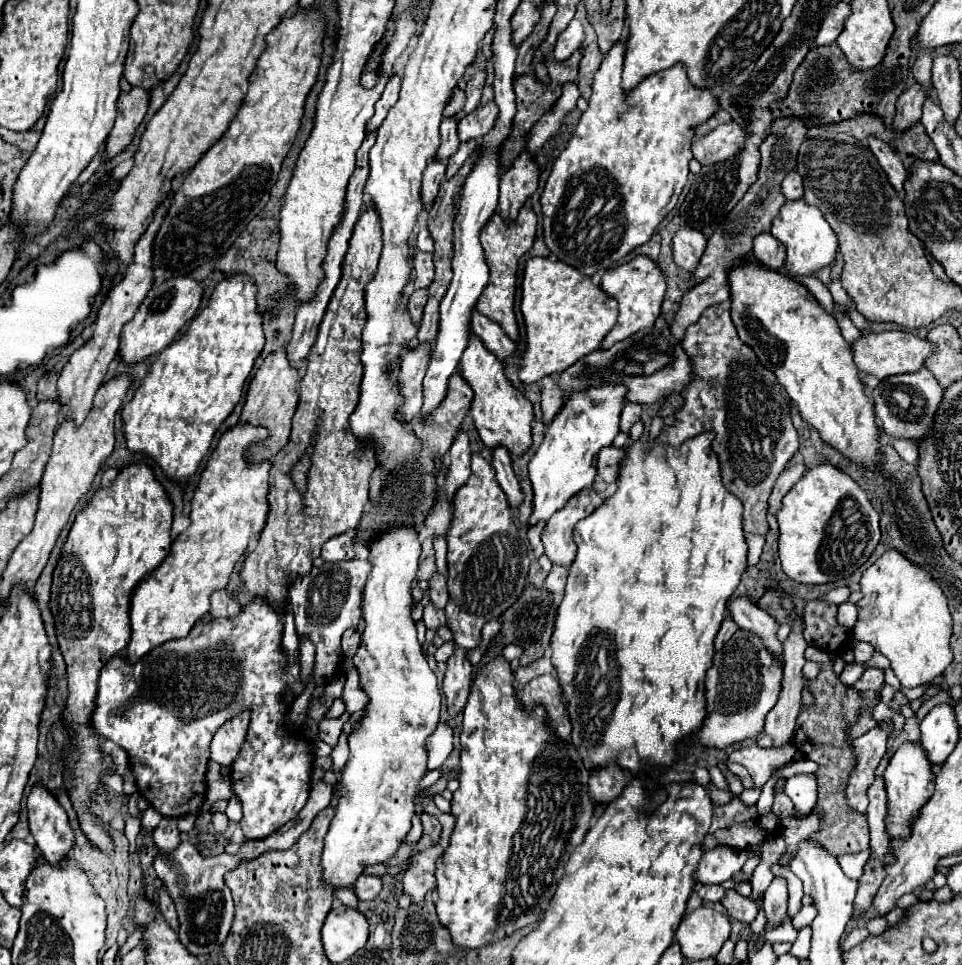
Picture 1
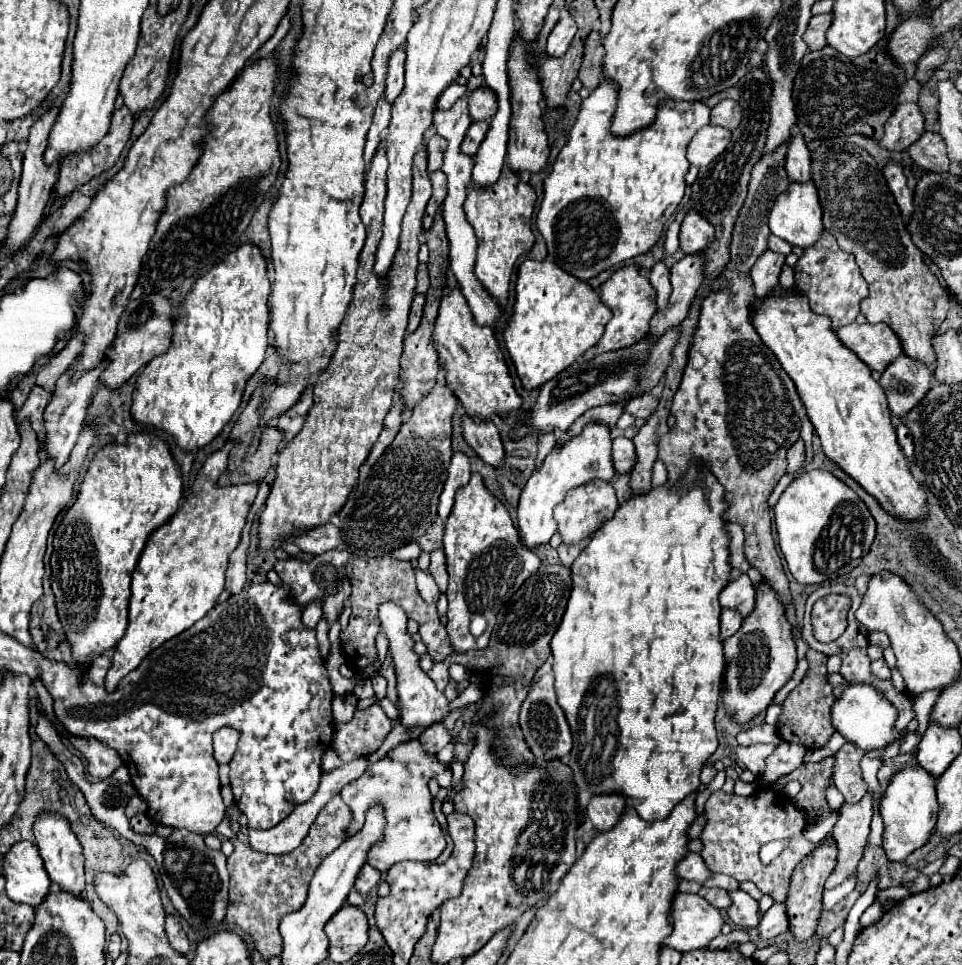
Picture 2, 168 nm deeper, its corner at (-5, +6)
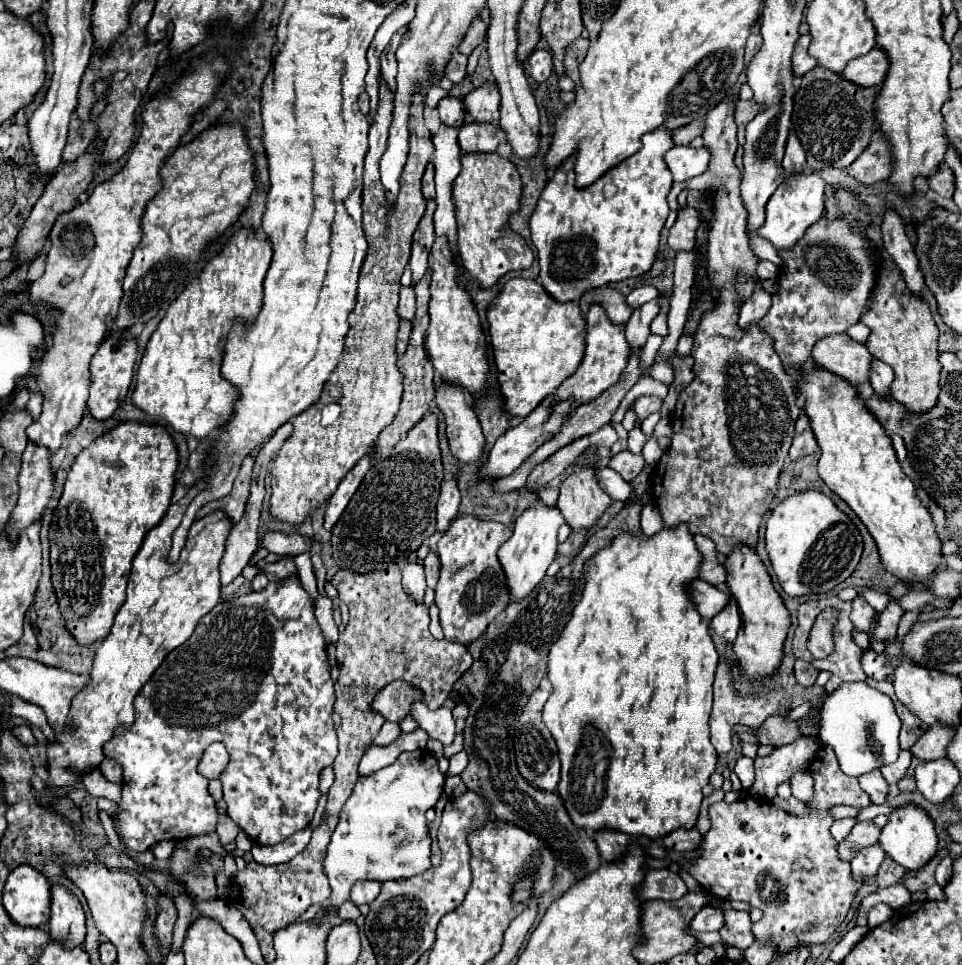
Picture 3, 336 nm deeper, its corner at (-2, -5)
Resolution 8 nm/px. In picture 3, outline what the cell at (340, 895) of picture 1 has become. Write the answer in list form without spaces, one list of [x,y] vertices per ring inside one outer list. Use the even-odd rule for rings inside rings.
[[[345,901],[339,909],[337,909],[337,915],[345,921],[345,919],[349,919],[349,921],[355,921],[361,913],[359,913],[359,909],[351,903],[351,901]]]

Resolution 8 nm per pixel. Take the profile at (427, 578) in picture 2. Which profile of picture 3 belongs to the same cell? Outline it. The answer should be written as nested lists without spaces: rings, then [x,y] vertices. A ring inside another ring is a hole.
[[[407,563],[403,567],[403,589],[413,601],[423,601],[425,593],[425,573],[421,563]]]

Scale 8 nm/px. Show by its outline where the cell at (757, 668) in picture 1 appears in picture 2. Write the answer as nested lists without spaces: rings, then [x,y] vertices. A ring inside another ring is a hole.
[[[768,584],[756,588],[756,608],[750,618],[744,618],[742,622],[742,616],[736,610],[726,608],[722,610],[720,626],[726,658],[722,702],[726,714],[736,720],[736,724],[744,726],[772,704],[776,692],[792,678],[796,670],[796,646],[792,640],[792,626],[784,616],[782,602]]]

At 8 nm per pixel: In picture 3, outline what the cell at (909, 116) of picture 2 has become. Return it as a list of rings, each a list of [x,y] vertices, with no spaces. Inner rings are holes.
[[[885,139],[871,141],[867,149],[857,157],[855,163],[847,167],[847,173],[863,185],[873,185],[885,181],[891,169],[891,153]]]

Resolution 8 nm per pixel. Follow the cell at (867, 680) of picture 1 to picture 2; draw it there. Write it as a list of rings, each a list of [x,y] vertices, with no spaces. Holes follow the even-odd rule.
[[[884,658],[872,662],[872,674],[874,674],[876,678],[880,678],[880,680],[890,680],[890,670],[888,670]]]

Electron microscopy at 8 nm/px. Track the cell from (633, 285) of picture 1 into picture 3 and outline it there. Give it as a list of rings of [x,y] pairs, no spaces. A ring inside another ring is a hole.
[[[591,305],[589,313],[585,315],[587,321],[587,333],[585,333],[585,355],[581,365],[577,367],[577,371],[565,379],[559,389],[553,393],[555,403],[561,401],[571,401],[571,413],[575,413],[575,409],[579,405],[585,405],[593,399],[597,399],[605,389],[609,389],[613,383],[619,381],[621,371],[625,369],[627,361],[629,361],[629,343],[625,339],[625,325],[611,325],[611,321],[607,321],[603,307],[601,305]]]

